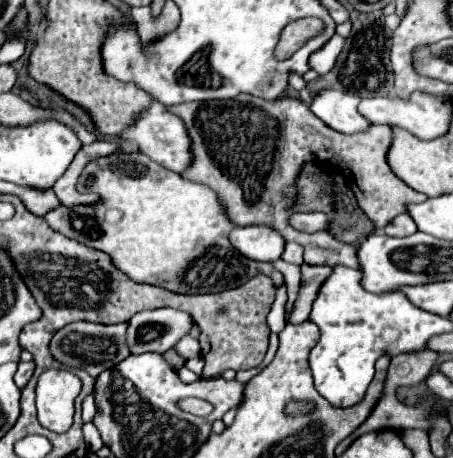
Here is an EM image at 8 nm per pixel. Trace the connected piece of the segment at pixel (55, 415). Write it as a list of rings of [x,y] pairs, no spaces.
[[[47,370],[38,378],[35,389],[37,418],[53,432],[67,432],[73,424],[75,398],[81,392],[81,380],[69,370]]]

